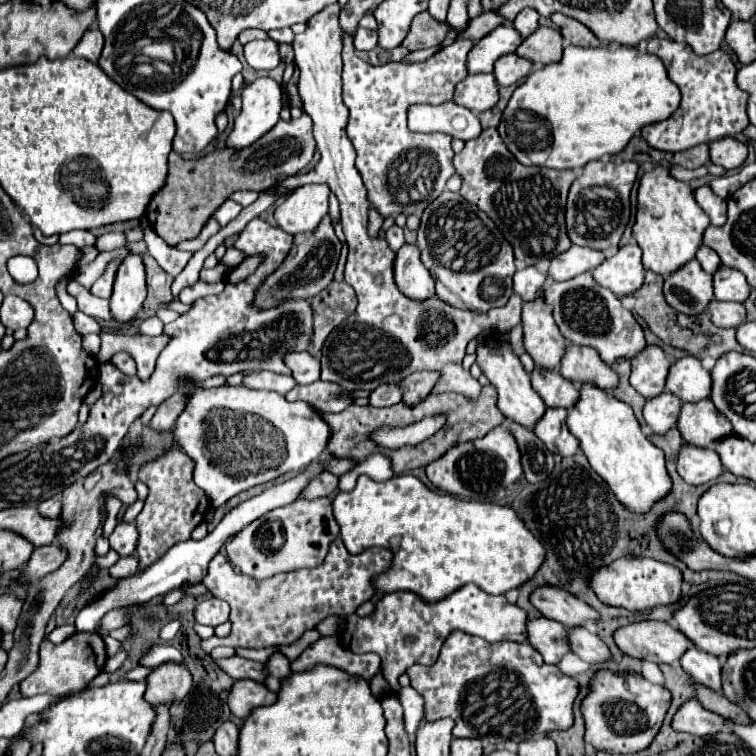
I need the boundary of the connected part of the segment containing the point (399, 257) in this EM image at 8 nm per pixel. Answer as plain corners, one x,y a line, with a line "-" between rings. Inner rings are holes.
405,243
397,251
393,263
395,283
399,291
411,299
429,299
435,295
435,279
423,267
419,255
421,255
419,247
409,243

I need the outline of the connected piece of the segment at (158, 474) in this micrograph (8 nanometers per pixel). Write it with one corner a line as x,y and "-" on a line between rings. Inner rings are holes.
169,451
169,455
163,455
157,463
149,463
149,467
137,473
139,481
149,485
145,507
135,519
135,527
139,531
139,541
135,549
139,559
139,571
159,561
175,543
191,539
193,529
205,521
211,501
207,493
195,485
193,469
195,469
195,463
191,457
187,457
187,453

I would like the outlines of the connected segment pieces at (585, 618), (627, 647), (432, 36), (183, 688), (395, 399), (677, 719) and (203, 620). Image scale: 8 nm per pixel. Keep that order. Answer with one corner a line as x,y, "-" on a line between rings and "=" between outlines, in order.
535,591
531,595
531,603
541,609
541,613
553,621
563,623
565,627
585,627
589,621
597,623
599,613
589,607
585,601
569,595
567,591
=
639,621
627,625
615,633
615,643
631,657
667,665
679,661
679,657
693,647
693,641
665,621
=
423,11
421,15
417,15
417,19
413,19
411,31
403,41
403,47
409,51
439,47
445,39
445,31
449,31
447,23
433,23
433,17
=
161,663
155,667
149,677
147,677
147,691
145,691
145,701
151,705
165,703
165,701
177,701
183,699
183,695
189,693
191,675
189,669
183,663
=
379,385
369,399
373,407
391,407
401,401
401,389
397,385
=
691,699
681,705
677,715
673,717
673,729
683,731
695,737
713,737
717,735
725,725
725,719
721,715
707,711
697,699
=
209,597
195,607
195,621
201,625
217,627
229,619
229,605
221,599

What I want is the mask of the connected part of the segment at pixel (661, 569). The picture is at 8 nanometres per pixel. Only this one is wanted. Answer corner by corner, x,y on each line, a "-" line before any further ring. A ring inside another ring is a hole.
617,559
617,563
611,563
609,567
603,567
593,575
593,591
595,595
611,605
611,607
625,607
627,611
645,611
655,609
659,605
673,605
679,603
683,597
681,591
683,575
675,565
661,563
655,559

